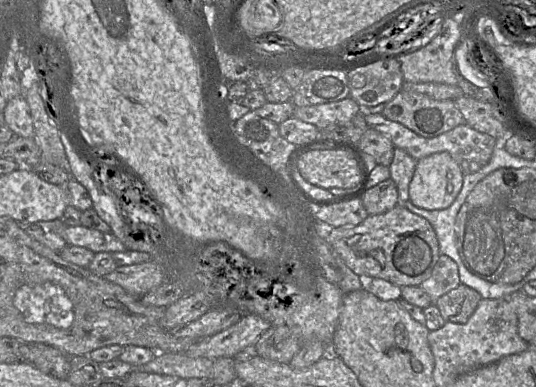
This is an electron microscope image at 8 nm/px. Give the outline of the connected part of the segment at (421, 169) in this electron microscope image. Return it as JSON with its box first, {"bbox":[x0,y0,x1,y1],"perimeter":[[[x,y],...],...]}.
{"bbox":[409,152,464,210],"perimeter":[[[448,152],[417,161],[409,185],[413,205],[426,210],[448,208],[459,194],[464,174]]]}

